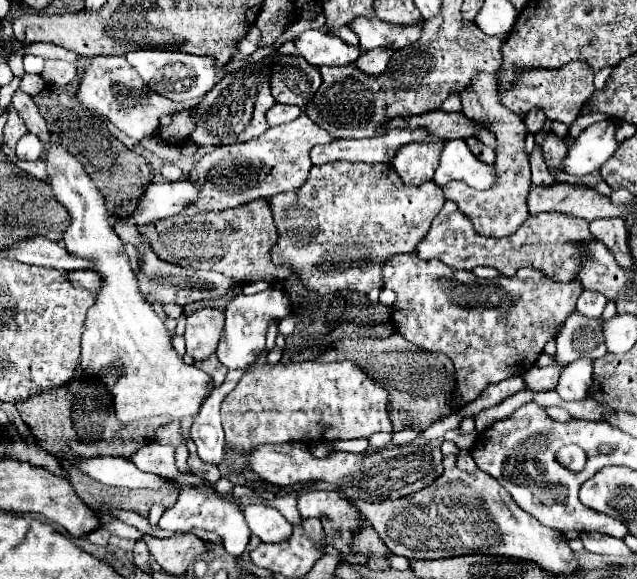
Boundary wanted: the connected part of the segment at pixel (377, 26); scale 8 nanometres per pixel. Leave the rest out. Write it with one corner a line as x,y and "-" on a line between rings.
355,19
351,23
351,29
357,33
363,51
375,47
383,47
383,49
407,47
419,39
421,27
423,23
413,27
399,27
399,25
385,23
381,19

